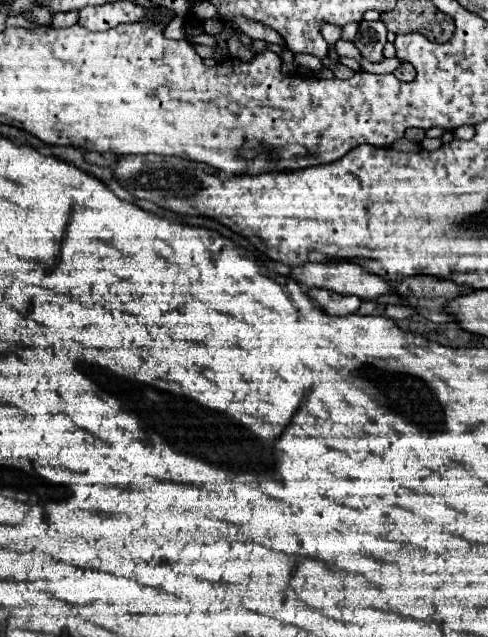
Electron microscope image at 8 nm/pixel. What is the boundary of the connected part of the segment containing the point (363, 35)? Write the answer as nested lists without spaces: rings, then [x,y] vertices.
[[[362,22],[360,30],[354,38],[354,46],[360,50],[360,54],[372,62],[380,62],[382,48],[386,44],[386,26],[378,22]]]

